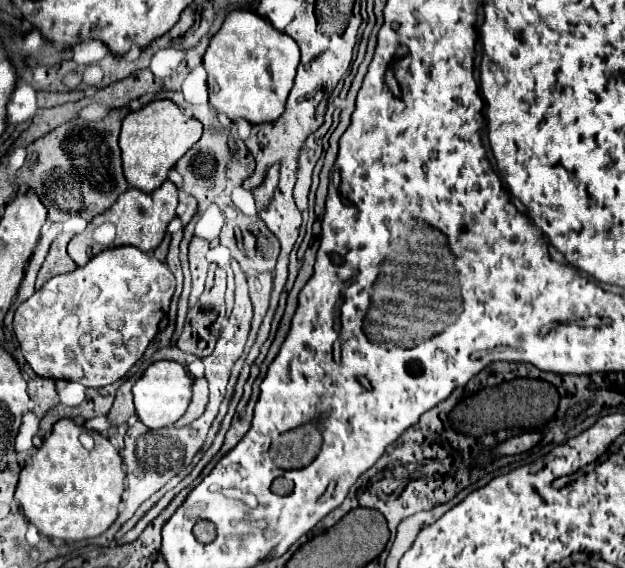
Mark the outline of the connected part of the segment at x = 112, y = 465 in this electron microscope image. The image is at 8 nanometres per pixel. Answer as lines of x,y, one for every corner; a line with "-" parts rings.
74,420
56,422
52,434
44,440
36,454
32,454
32,462
22,468
20,482
16,488
16,500
20,502
28,522
34,524
40,534
48,538
60,538
66,542
94,538
100,536
106,528
110,528
110,524
118,518
118,504
124,492
126,472
122,468
122,458
118,450
110,444
108,438
104,438
98,432
84,431
81,435
80,432
82,426
74,424

